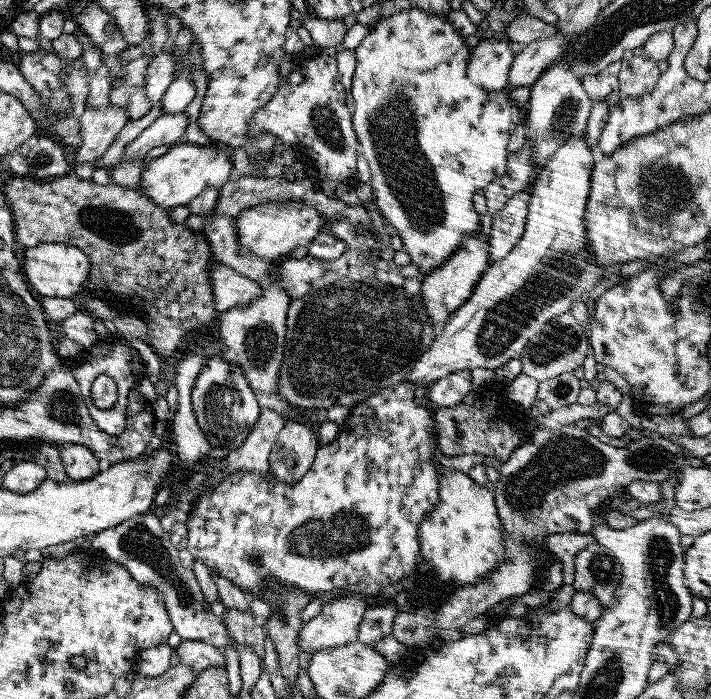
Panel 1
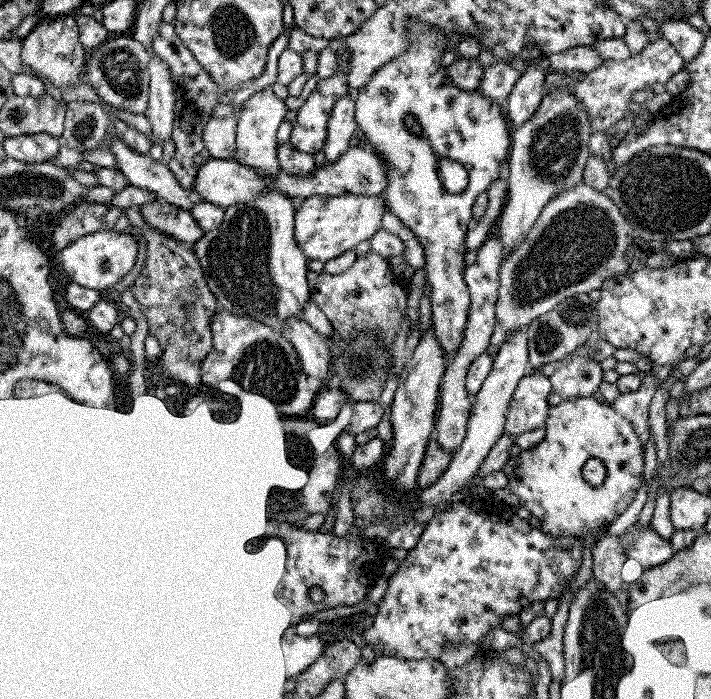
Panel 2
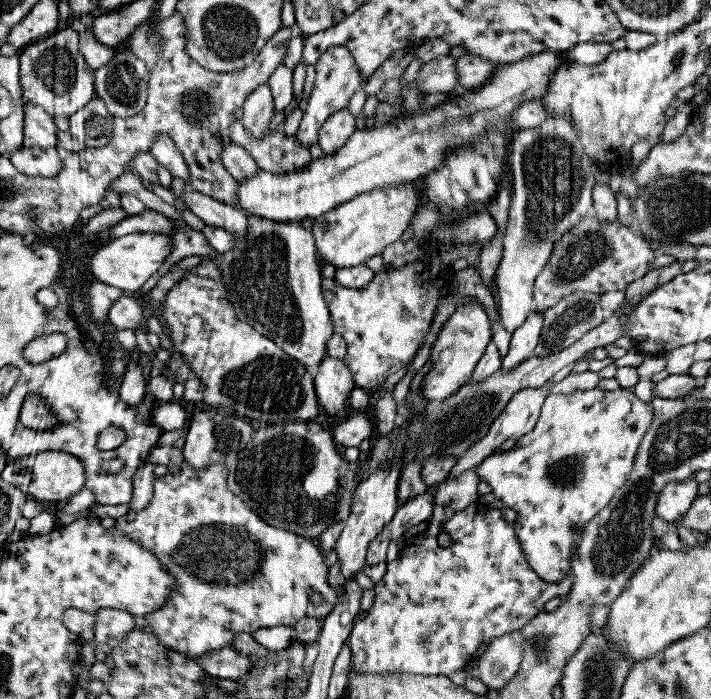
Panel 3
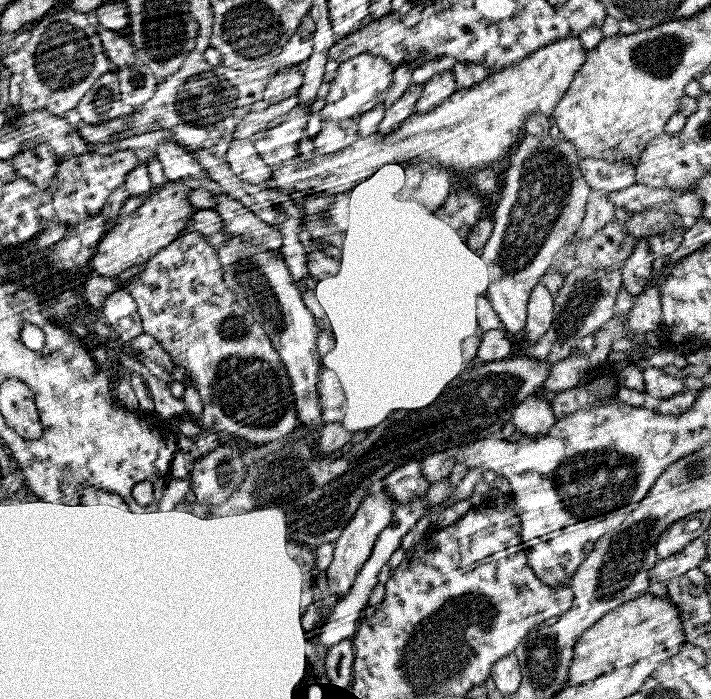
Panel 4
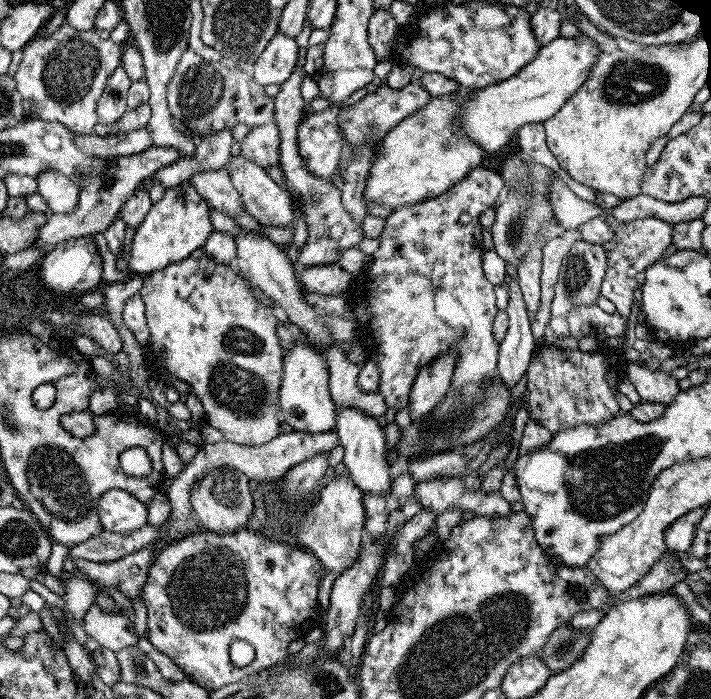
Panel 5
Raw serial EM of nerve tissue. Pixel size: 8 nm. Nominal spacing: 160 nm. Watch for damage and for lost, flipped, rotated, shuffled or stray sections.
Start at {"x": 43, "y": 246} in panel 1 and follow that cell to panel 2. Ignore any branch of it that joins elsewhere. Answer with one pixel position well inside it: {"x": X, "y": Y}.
{"x": 99, "y": 260}

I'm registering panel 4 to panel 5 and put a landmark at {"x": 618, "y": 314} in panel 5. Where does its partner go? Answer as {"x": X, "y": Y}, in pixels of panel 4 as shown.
{"x": 639, "y": 311}

